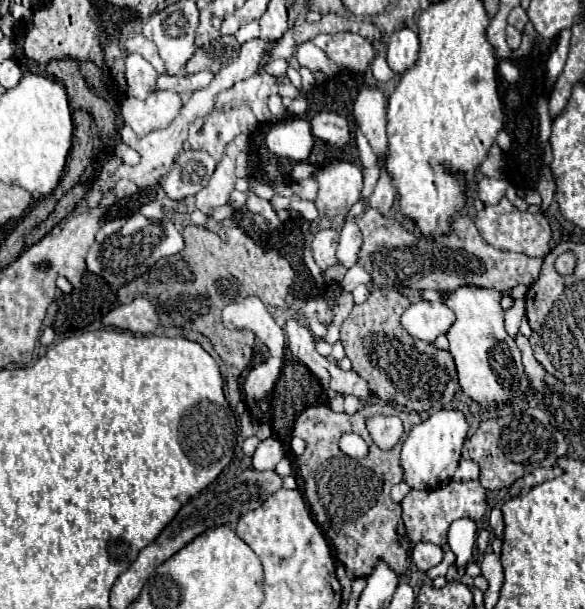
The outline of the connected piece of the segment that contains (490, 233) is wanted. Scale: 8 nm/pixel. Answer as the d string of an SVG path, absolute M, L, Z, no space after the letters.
M503 197L503 201L499 201L499 205L485 207L483 211L479 211L475 217L475 225L477 225L479 233L483 235L483 239L499 251L515 251L515 253L523 253L527 257L545 257L551 251L551 247L549 247L551 227L549 227L549 221L545 219L545 215L543 213L537 213L537 215L521 213L505 197Z

